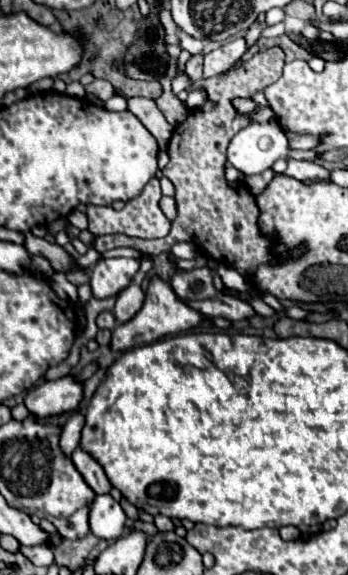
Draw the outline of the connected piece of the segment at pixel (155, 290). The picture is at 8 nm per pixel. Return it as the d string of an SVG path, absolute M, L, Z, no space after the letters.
M153 276L151 282L149 282L149 288L145 292L143 308L129 322L123 322L123 324L115 326L111 348L119 350L119 352L131 350L133 346L143 346L143 344L149 344L149 342L157 342L163 336L191 330L205 320L211 320L211 318L203 316L201 312L195 312L191 306L187 306L183 300L179 300L179 296L175 294L175 290L171 288L169 282L161 280L159 276Z

